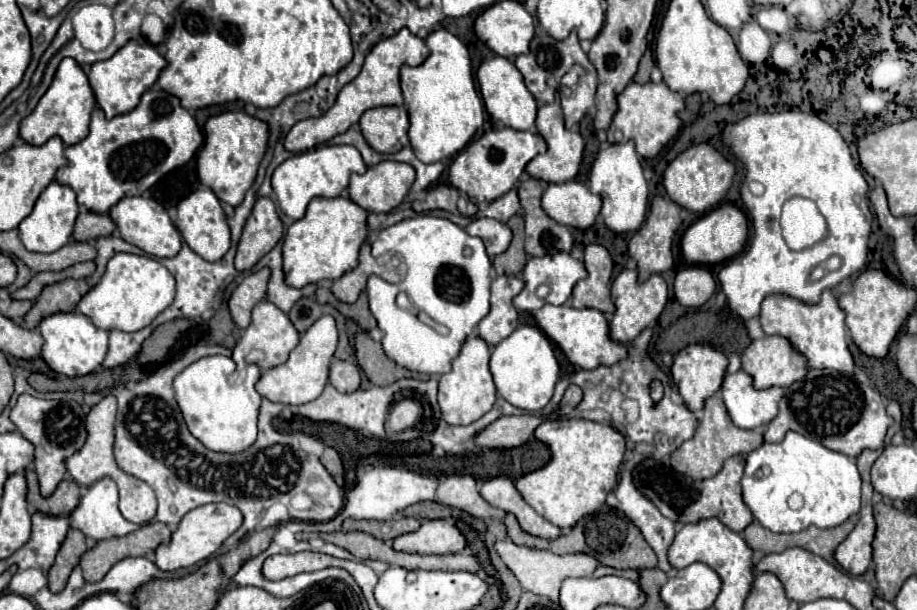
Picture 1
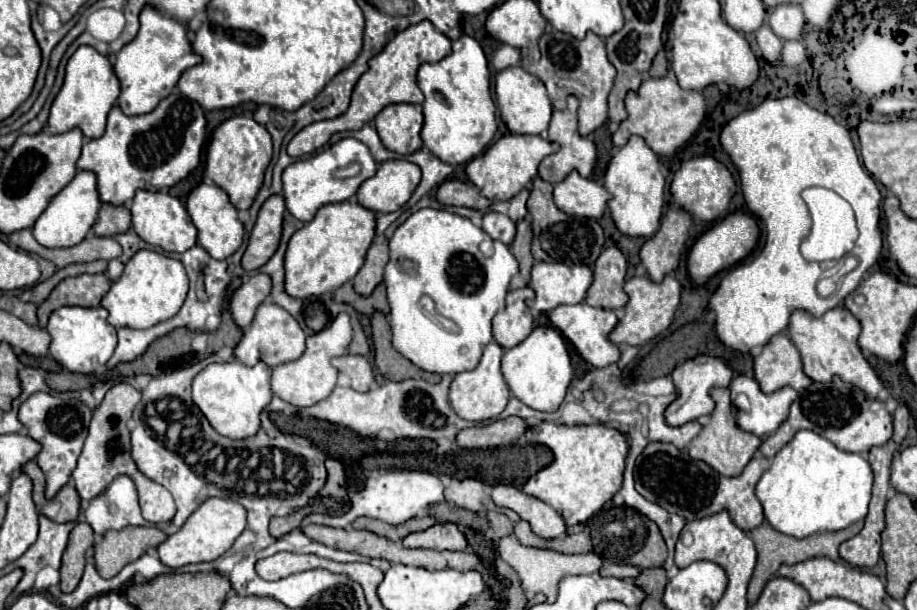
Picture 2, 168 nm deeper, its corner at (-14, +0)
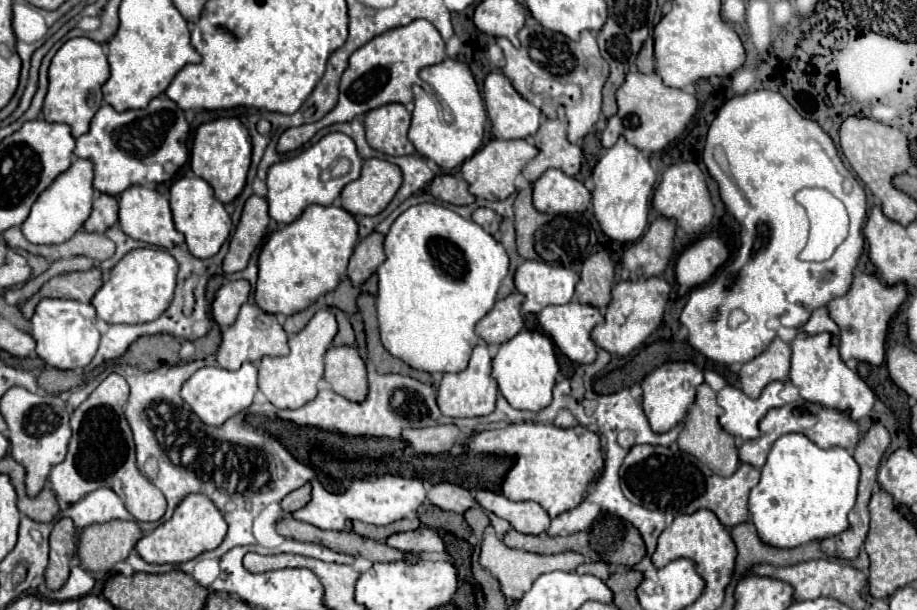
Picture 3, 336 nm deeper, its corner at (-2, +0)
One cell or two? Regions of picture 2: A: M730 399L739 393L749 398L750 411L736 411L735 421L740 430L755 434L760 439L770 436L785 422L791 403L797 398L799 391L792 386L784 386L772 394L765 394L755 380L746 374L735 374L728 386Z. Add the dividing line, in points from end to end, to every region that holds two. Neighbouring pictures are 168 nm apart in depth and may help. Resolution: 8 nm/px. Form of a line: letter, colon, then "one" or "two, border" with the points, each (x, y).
A: one

